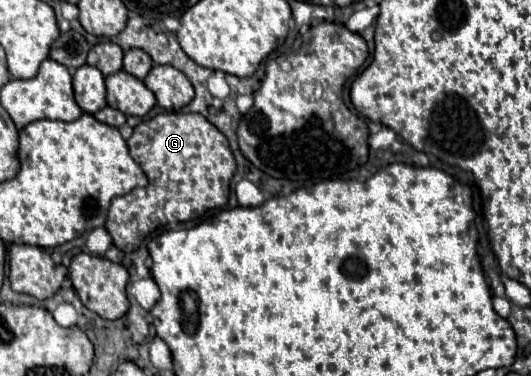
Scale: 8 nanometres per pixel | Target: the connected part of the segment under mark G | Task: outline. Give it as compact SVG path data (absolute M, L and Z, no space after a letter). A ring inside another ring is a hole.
M166 112L140 122L128 138L128 150L134 162L144 170L148 186L134 188L110 204L106 230L118 250L132 252L146 234L160 226L176 226L208 210L226 206L236 162L226 136L202 114Z

